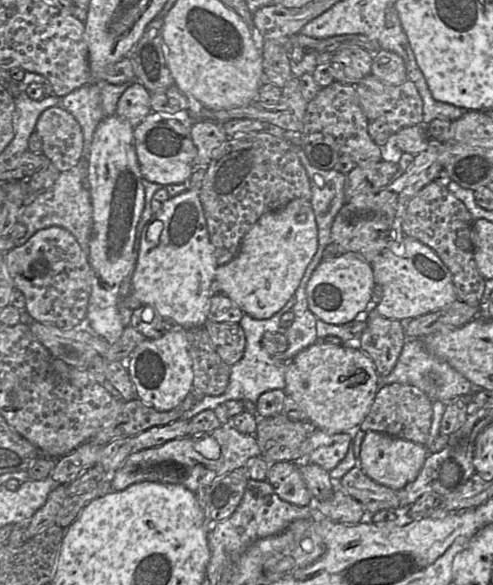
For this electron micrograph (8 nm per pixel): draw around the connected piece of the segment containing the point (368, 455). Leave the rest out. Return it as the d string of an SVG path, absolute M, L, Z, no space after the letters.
M370 430L361 445L359 466L375 482L399 491L417 478L428 454L425 445Z

